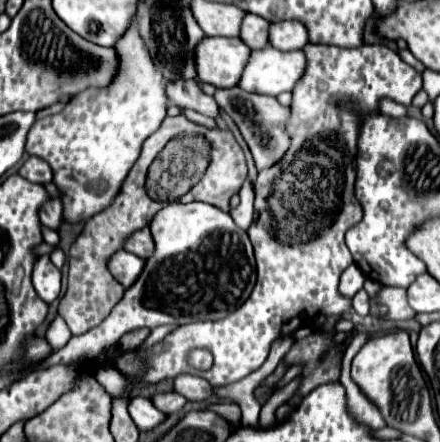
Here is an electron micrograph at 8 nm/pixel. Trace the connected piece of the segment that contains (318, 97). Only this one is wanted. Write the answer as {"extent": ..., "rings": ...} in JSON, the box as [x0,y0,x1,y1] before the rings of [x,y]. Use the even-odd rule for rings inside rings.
{"extent":[127,43,421,387],"rings":[[[309,43],[303,47],[303,53],[307,57],[307,67],[305,75],[297,81],[297,87],[293,87],[291,117],[287,121],[291,147],[281,161],[269,169],[263,169],[255,181],[255,221],[247,231],[255,247],[257,261],[257,283],[251,297],[239,307],[239,311],[221,321],[197,321],[177,327],[161,343],[147,349],[147,373],[143,377],[127,377],[131,383],[157,383],[161,379],[173,379],[181,373],[199,375],[215,387],[235,383],[265,363],[269,347],[277,337],[293,335],[301,325],[311,325],[317,315],[339,317],[351,307],[351,301],[339,295],[339,277],[353,263],[343,237],[347,229],[357,225],[363,217],[363,209],[353,193],[359,115],[365,111],[377,111],[381,97],[389,97],[409,107],[411,99],[421,89],[421,75],[385,45],[343,49],[335,45]],[[345,97],[351,101],[349,105],[339,103]],[[191,349],[211,351],[213,367],[209,371],[193,369],[187,363]]]}

